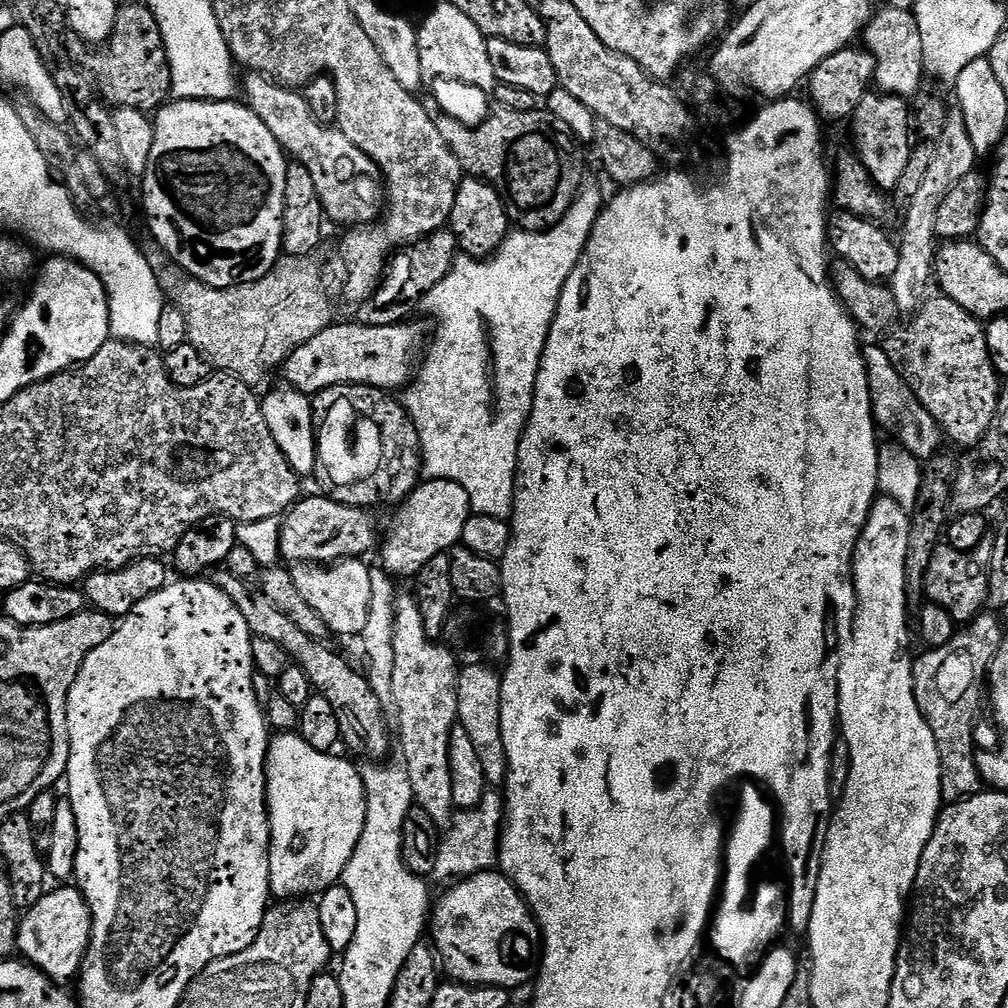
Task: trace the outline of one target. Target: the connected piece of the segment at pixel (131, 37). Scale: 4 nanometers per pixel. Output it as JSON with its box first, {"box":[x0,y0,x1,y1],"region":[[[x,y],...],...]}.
{"box":[72,3,172,114],"region":[[[147,3],[128,4],[116,13],[116,28],[107,45],[108,60],[103,51],[89,50],[72,63],[98,79],[98,91],[109,105],[117,109],[136,108],[145,114],[155,113],[169,103],[172,96],[172,71],[162,38],[162,30]]]}

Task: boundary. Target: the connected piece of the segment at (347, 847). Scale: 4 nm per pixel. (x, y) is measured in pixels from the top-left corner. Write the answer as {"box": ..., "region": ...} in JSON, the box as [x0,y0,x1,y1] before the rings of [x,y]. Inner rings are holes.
{"box":[264,732,368,901],"region":[[[285,732],[271,737],[268,746],[268,768],[264,771],[268,779],[268,825],[272,833],[270,834],[270,886],[271,895],[277,901],[294,900],[297,898],[312,898],[333,884],[341,883],[346,866],[354,854],[354,846],[358,846],[358,838],[362,838],[362,830],[366,826],[366,810],[368,809],[368,795],[364,789],[364,778],[359,767],[355,768],[348,760],[336,756],[332,752],[319,752],[310,746],[296,732]]]}

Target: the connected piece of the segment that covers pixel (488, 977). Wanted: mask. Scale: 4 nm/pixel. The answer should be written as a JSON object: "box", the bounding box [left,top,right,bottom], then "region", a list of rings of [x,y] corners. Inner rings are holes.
{"box":[430,870,542,990],"region":[[[493,870],[467,876],[464,880],[455,881],[449,888],[452,889],[437,904],[435,901],[430,916],[431,943],[438,951],[443,971],[462,984],[493,984],[499,988],[515,990],[522,987],[528,979],[529,983],[542,956],[542,937],[532,909],[516,885],[503,871]]]}

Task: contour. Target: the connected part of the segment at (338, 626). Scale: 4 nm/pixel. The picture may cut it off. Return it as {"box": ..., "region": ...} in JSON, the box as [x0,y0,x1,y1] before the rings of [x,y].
{"box":[291,559,372,636],"region":[[[363,559],[341,560],[335,564],[327,566],[323,564],[298,564],[291,569],[294,578],[294,586],[298,586],[302,596],[310,602],[310,606],[314,606],[314,610],[318,610],[318,614],[328,624],[331,633],[337,632],[340,636],[360,636],[364,627],[368,625],[370,618],[370,604],[372,598],[371,582],[372,568],[364,565]]]}

